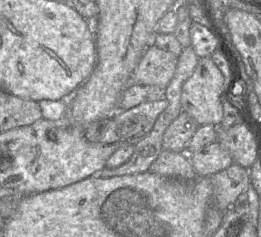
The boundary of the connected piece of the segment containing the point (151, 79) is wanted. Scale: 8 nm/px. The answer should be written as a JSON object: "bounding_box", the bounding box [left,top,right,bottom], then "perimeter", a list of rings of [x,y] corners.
{"bounding_box":[132,44,178,88],"perimeter":[[[154,44],[145,50],[132,74],[132,83],[166,88],[172,80],[178,57]]]}

